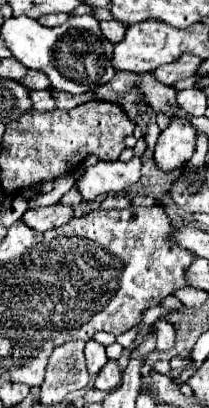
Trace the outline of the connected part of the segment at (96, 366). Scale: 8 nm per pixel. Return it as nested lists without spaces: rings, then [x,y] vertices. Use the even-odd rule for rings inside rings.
[[[90,340],[90,342],[86,342],[84,352],[86,352],[88,372],[90,372],[92,376],[96,376],[96,374],[104,368],[104,364],[108,362],[106,352],[104,352],[104,346],[102,346],[102,344],[98,344],[98,342],[94,342],[94,340]]]

